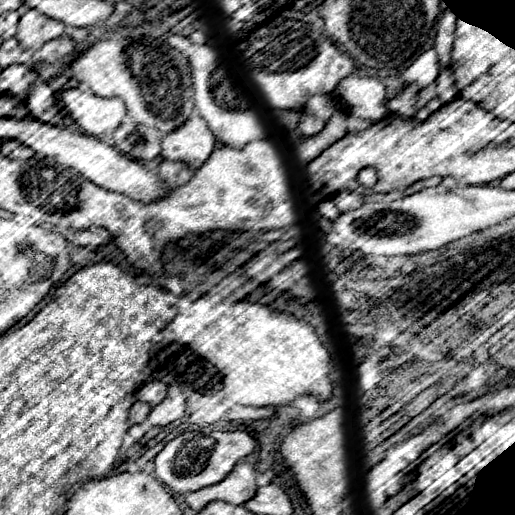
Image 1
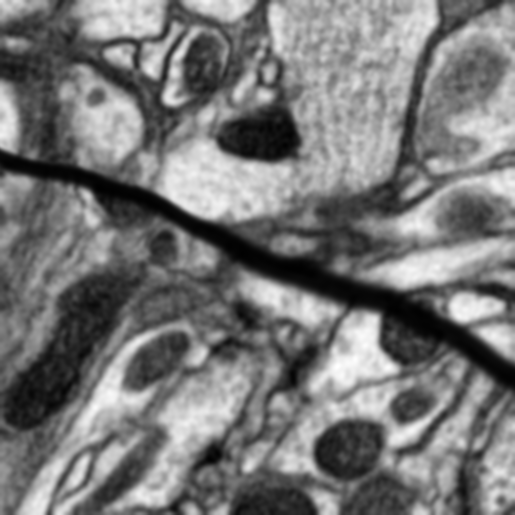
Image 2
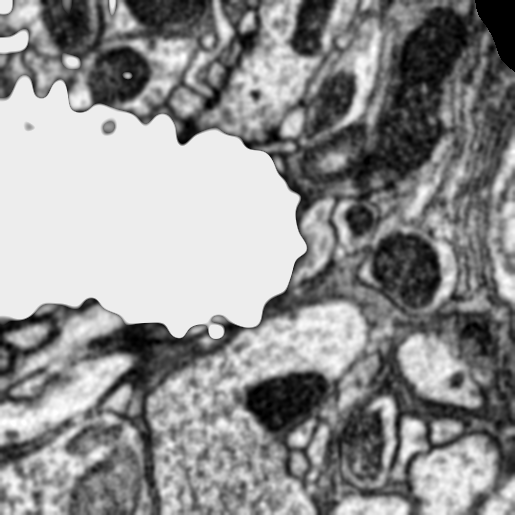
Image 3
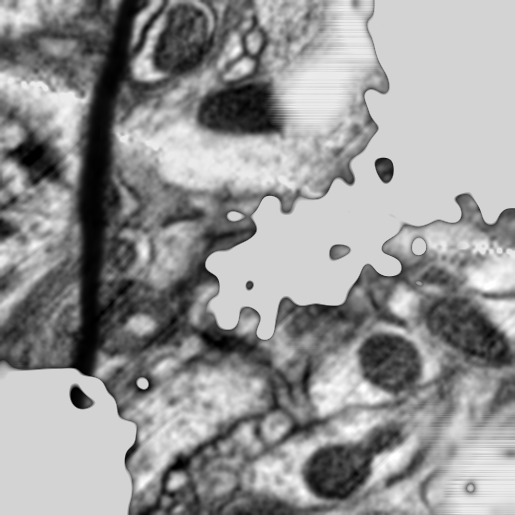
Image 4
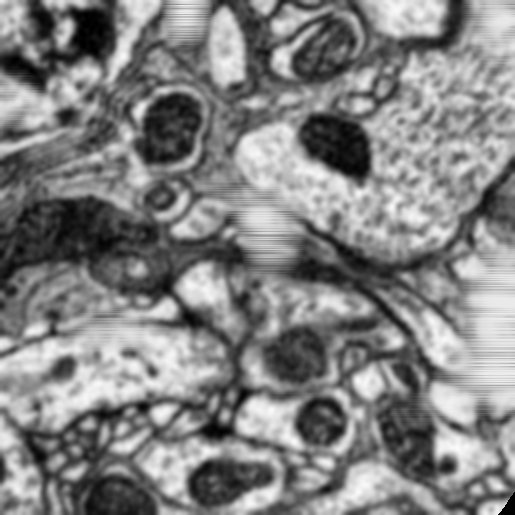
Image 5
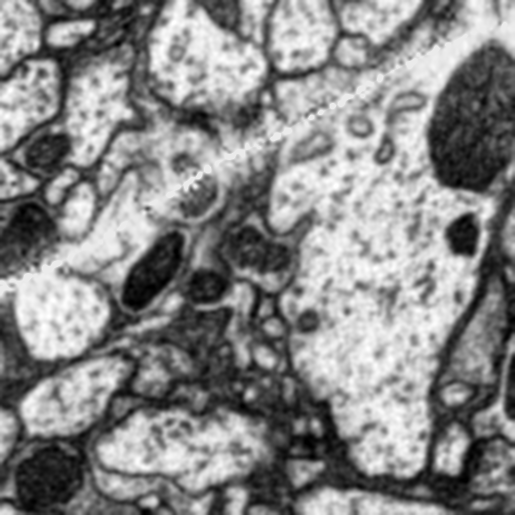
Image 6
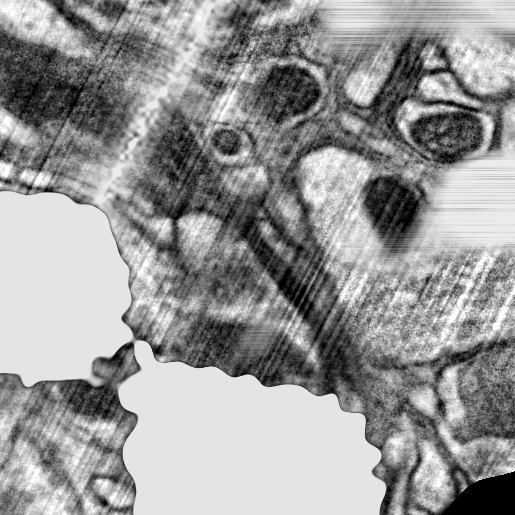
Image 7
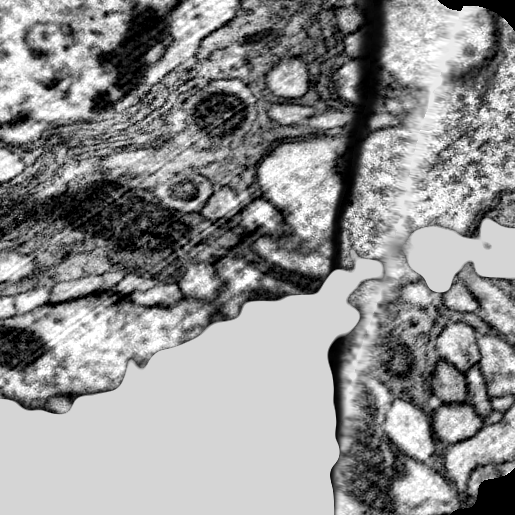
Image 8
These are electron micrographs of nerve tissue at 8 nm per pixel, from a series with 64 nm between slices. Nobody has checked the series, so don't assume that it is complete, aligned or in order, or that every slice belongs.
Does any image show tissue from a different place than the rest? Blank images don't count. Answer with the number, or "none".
6

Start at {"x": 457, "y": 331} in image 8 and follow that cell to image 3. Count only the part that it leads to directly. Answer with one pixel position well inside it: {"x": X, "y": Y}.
{"x": 28, "y": 387}

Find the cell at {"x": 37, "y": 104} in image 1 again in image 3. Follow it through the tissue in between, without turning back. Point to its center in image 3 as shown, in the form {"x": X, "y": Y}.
{"x": 31, "y": 334}

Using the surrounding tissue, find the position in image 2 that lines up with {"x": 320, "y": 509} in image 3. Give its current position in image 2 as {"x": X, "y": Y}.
{"x": 261, "y": 17}

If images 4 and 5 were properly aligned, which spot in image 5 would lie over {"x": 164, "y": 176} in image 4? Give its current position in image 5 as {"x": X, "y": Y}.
{"x": 234, "y": 158}

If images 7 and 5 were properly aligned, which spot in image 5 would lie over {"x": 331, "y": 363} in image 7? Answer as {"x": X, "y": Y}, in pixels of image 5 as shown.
{"x": 382, "y": 300}

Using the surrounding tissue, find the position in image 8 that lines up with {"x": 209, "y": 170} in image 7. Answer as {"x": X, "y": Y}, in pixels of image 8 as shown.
{"x": 184, "y": 225}

